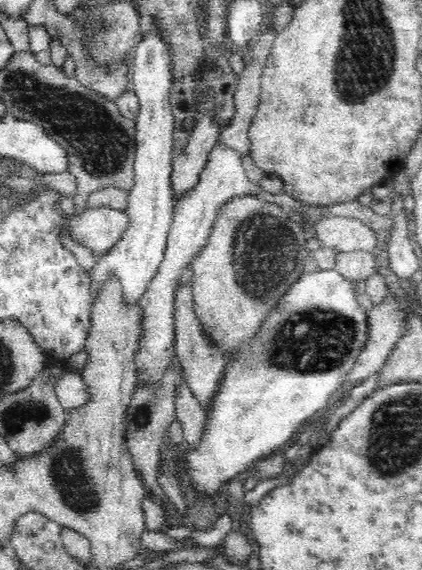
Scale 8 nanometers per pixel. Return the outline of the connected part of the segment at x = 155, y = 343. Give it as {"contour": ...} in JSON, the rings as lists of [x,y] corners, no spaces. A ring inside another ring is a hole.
{"contour":[[[217,141],[208,157],[208,162],[200,174],[198,184],[194,190],[190,190],[174,208],[174,222],[167,239],[167,250],[158,272],[150,280],[146,292],[144,305],[144,331],[140,354],[137,355],[137,368],[139,368],[138,381],[144,381],[146,387],[153,387],[153,382],[161,377],[166,370],[168,362],[175,355],[174,329],[173,329],[173,305],[174,288],[179,272],[184,266],[190,266],[196,260],[198,252],[206,246],[206,240],[212,223],[214,223],[217,208],[228,200],[240,195],[252,195],[263,200],[272,200],[279,197],[270,194],[260,184],[253,183],[248,179],[243,167],[243,156],[234,148]]]}

